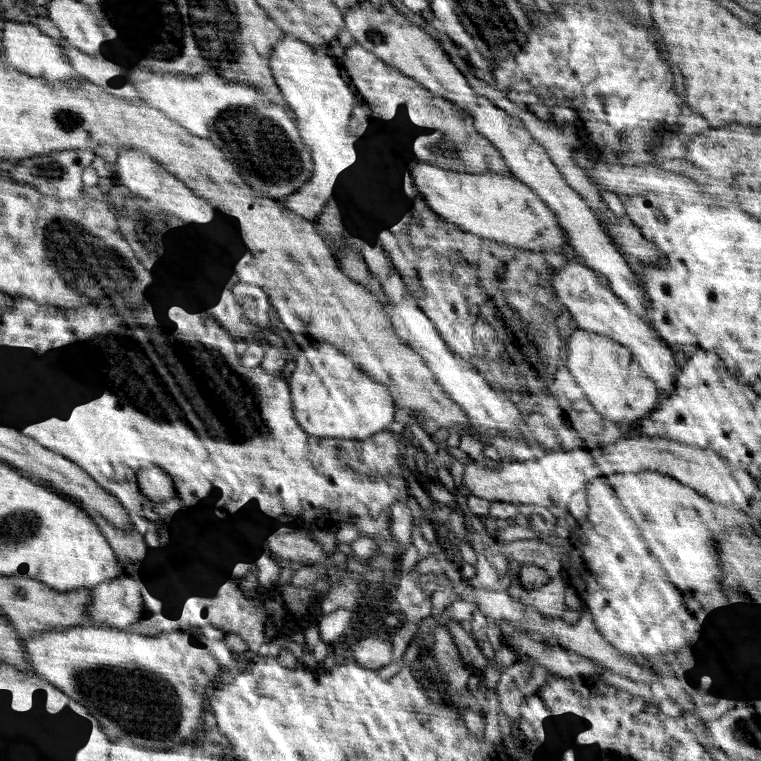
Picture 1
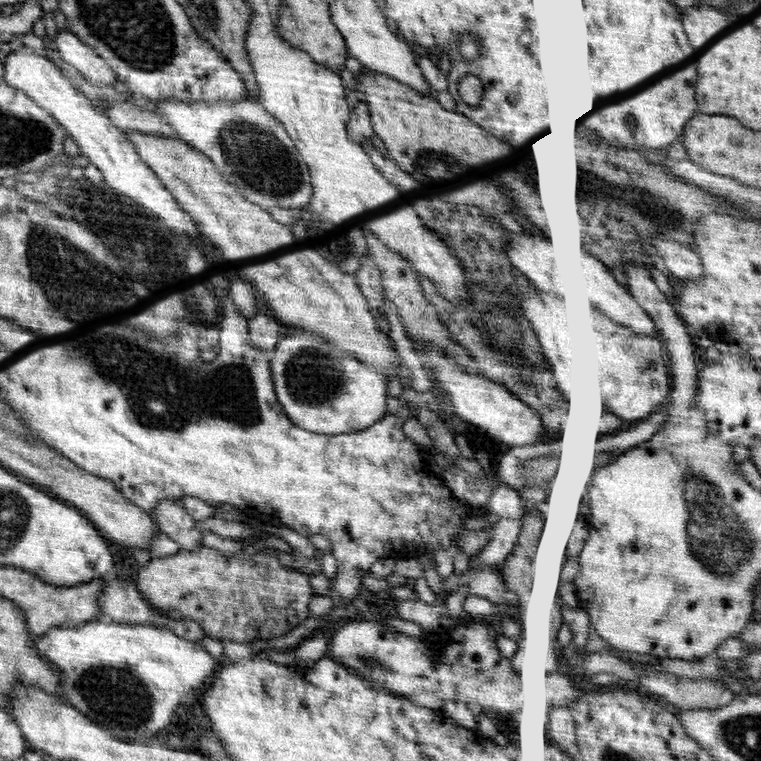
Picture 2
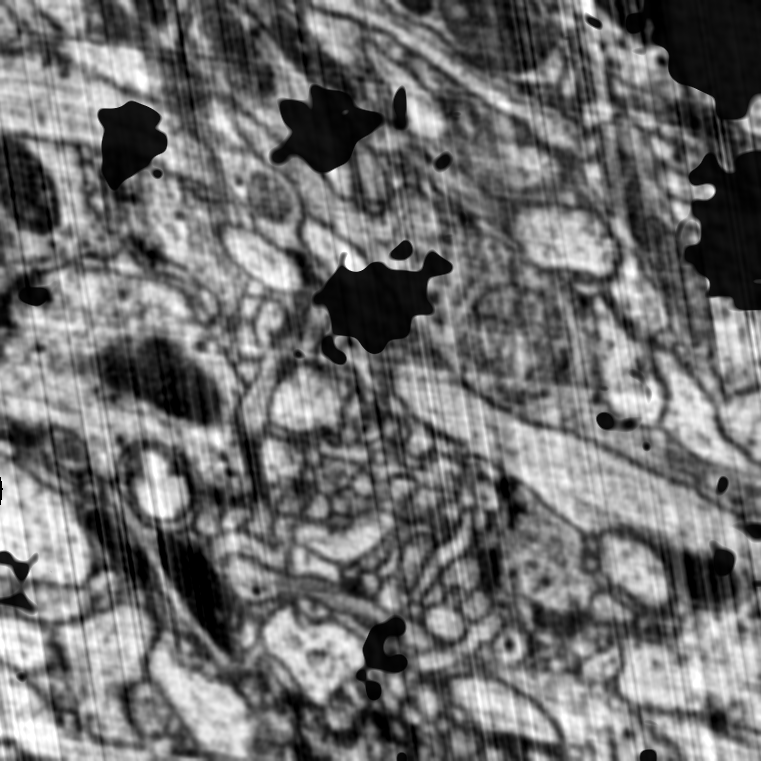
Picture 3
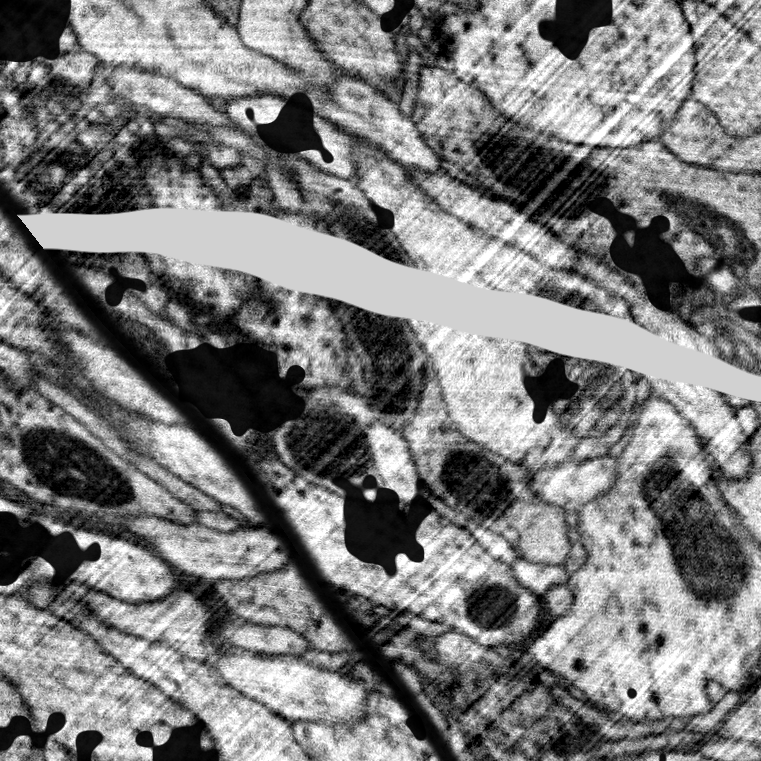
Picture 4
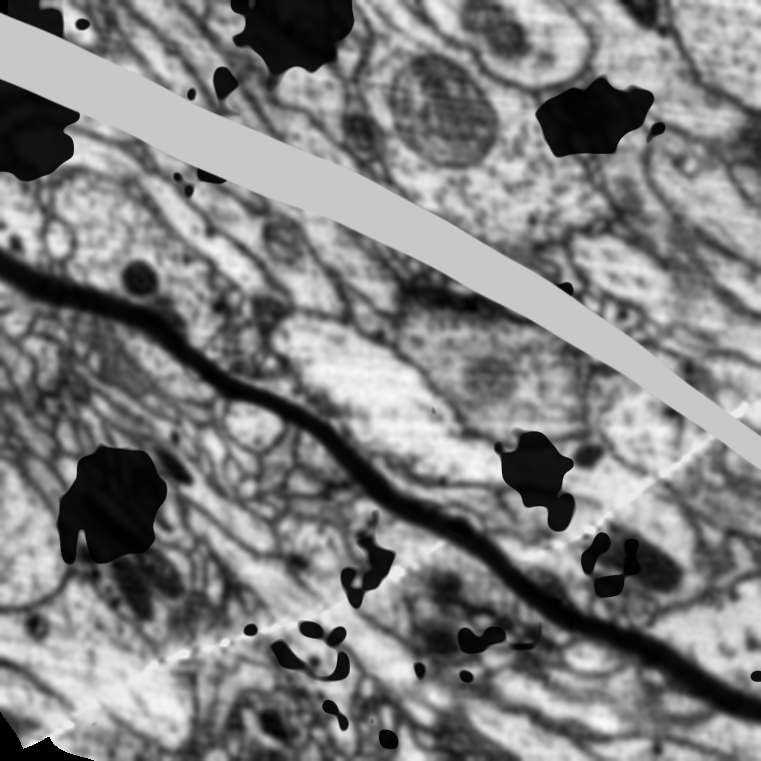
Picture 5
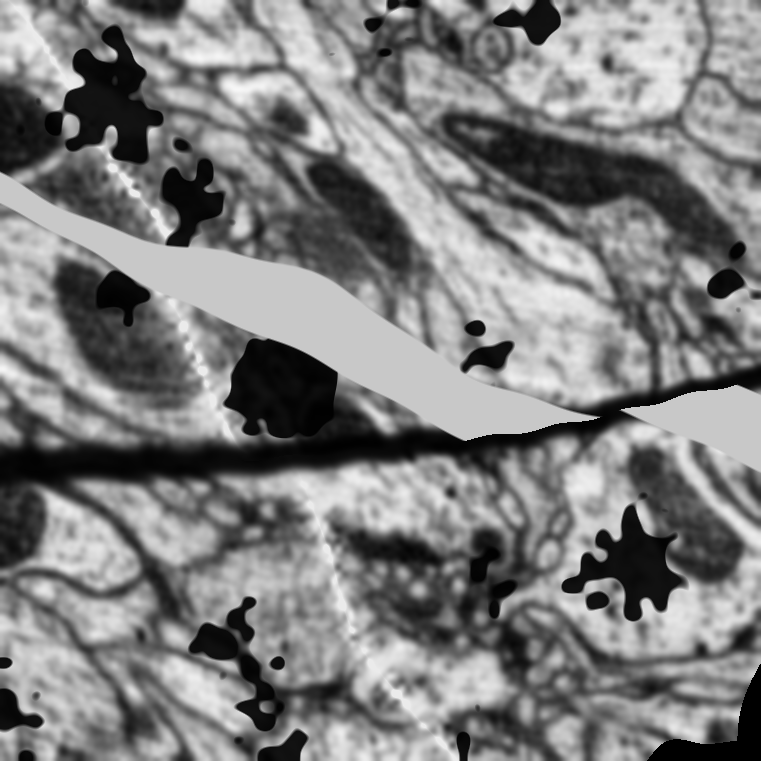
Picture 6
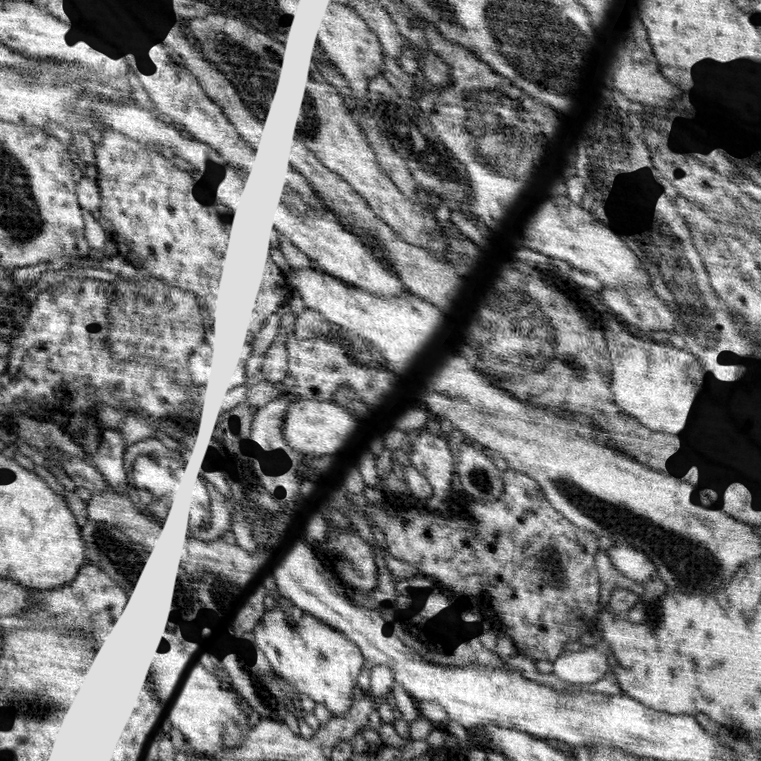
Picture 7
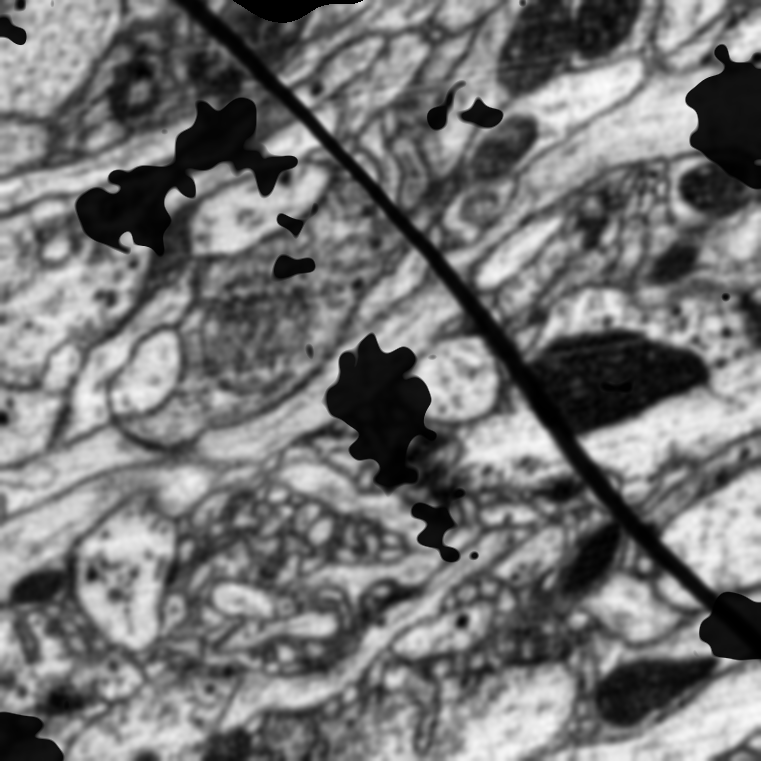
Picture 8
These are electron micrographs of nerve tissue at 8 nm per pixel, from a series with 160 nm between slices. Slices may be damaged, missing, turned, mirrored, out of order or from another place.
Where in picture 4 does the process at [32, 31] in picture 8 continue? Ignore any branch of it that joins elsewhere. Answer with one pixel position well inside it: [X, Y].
[745, 87]

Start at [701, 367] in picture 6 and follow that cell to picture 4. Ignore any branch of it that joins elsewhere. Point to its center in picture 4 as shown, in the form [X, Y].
[699, 401]

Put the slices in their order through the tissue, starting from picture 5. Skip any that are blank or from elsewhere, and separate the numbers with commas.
5, 7, 3, 8, 1, 2, 6, 4

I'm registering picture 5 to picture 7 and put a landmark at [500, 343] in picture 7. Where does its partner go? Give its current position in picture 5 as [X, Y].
[487, 398]

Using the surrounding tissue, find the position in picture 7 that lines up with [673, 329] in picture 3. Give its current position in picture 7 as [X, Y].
[681, 328]

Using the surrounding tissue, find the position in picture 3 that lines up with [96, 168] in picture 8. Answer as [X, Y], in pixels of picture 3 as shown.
[677, 179]

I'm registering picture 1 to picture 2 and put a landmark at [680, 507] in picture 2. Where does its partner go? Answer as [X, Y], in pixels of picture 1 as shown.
[666, 512]

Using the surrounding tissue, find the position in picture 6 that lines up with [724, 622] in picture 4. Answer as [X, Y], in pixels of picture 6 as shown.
[724, 584]

